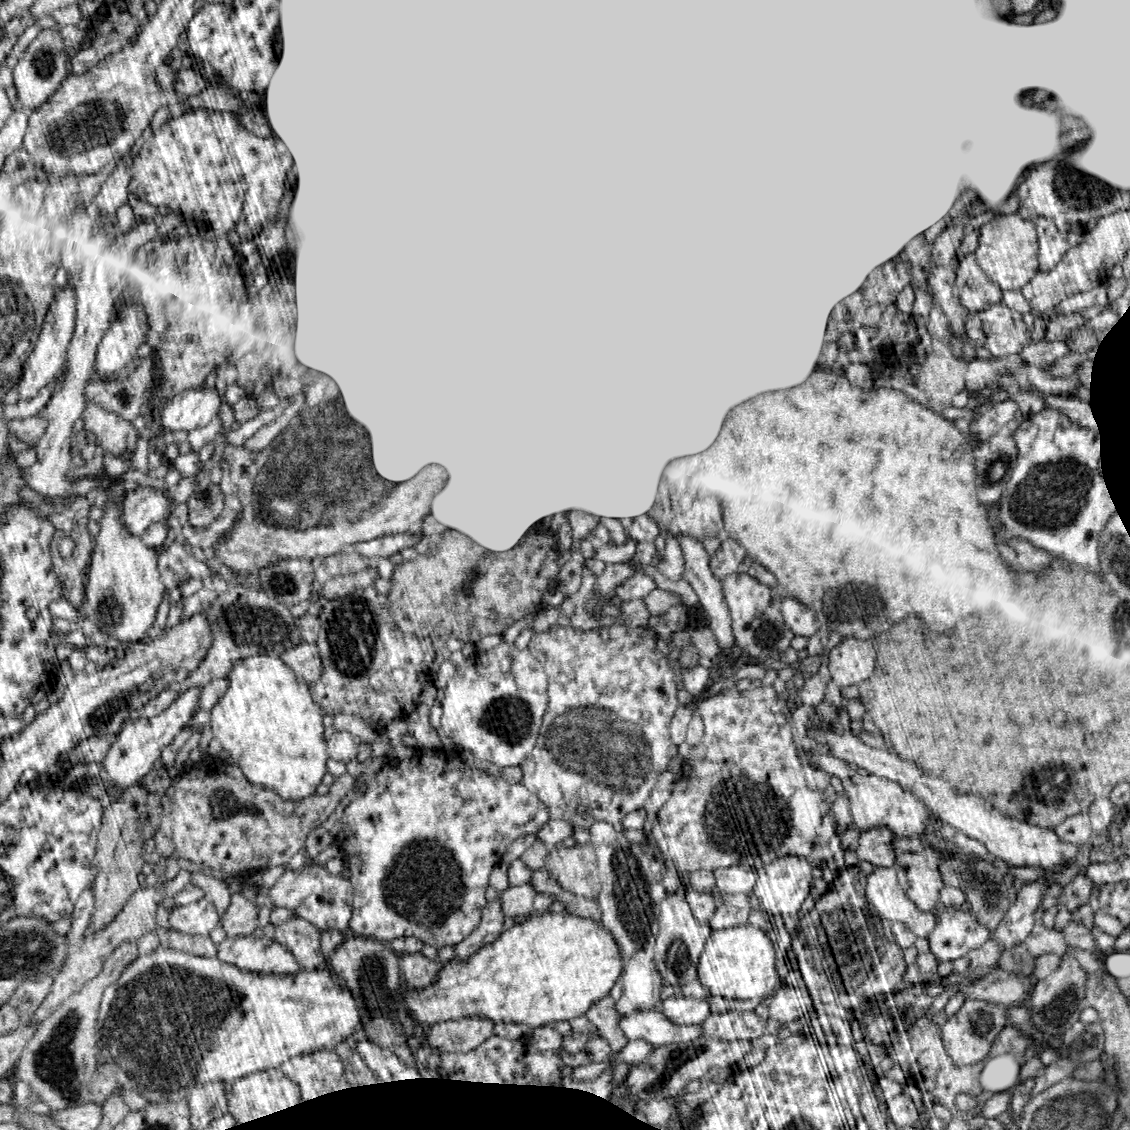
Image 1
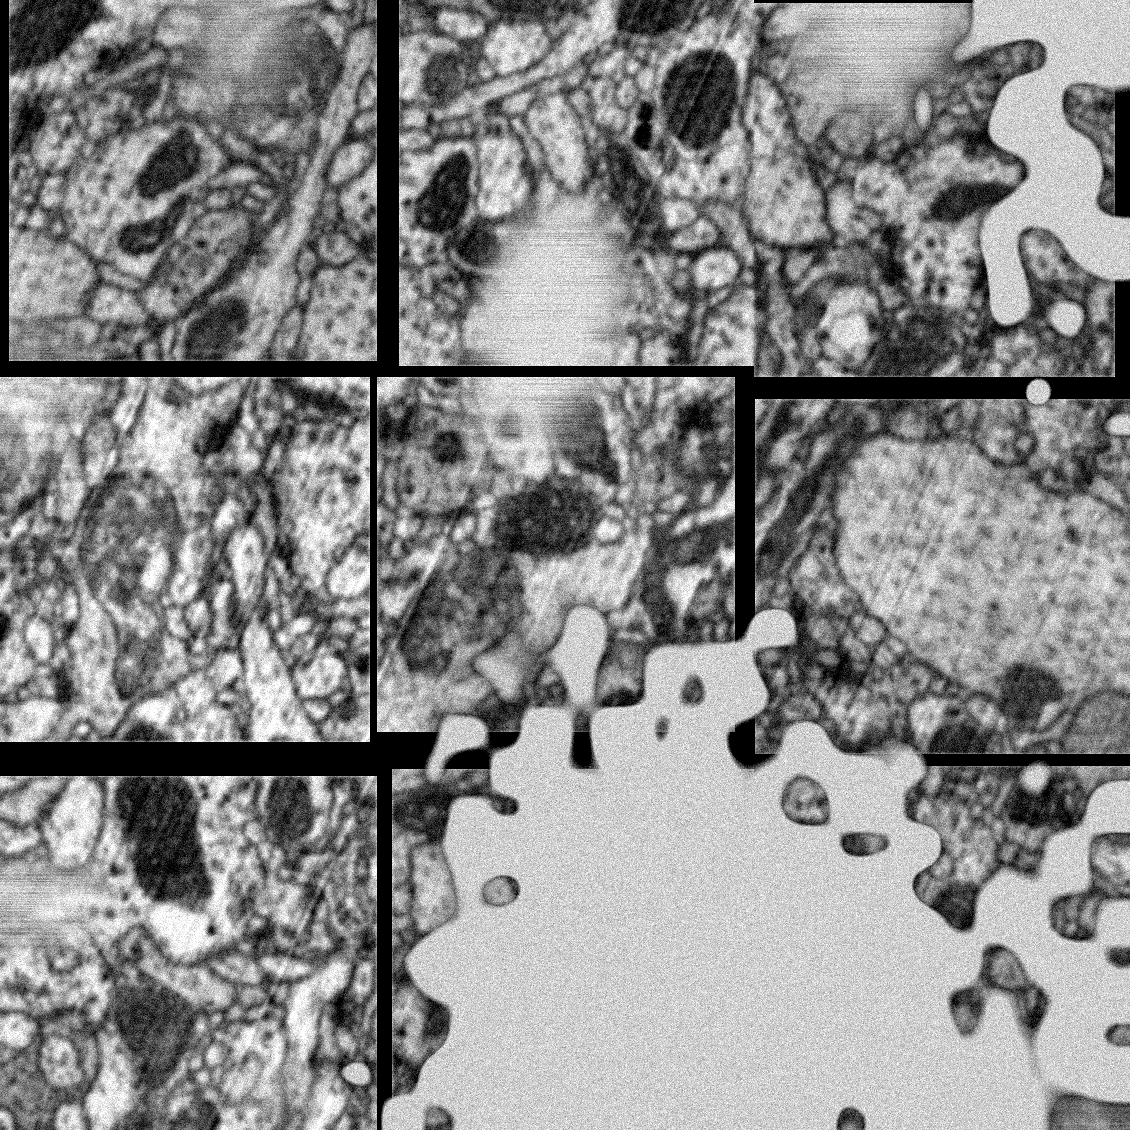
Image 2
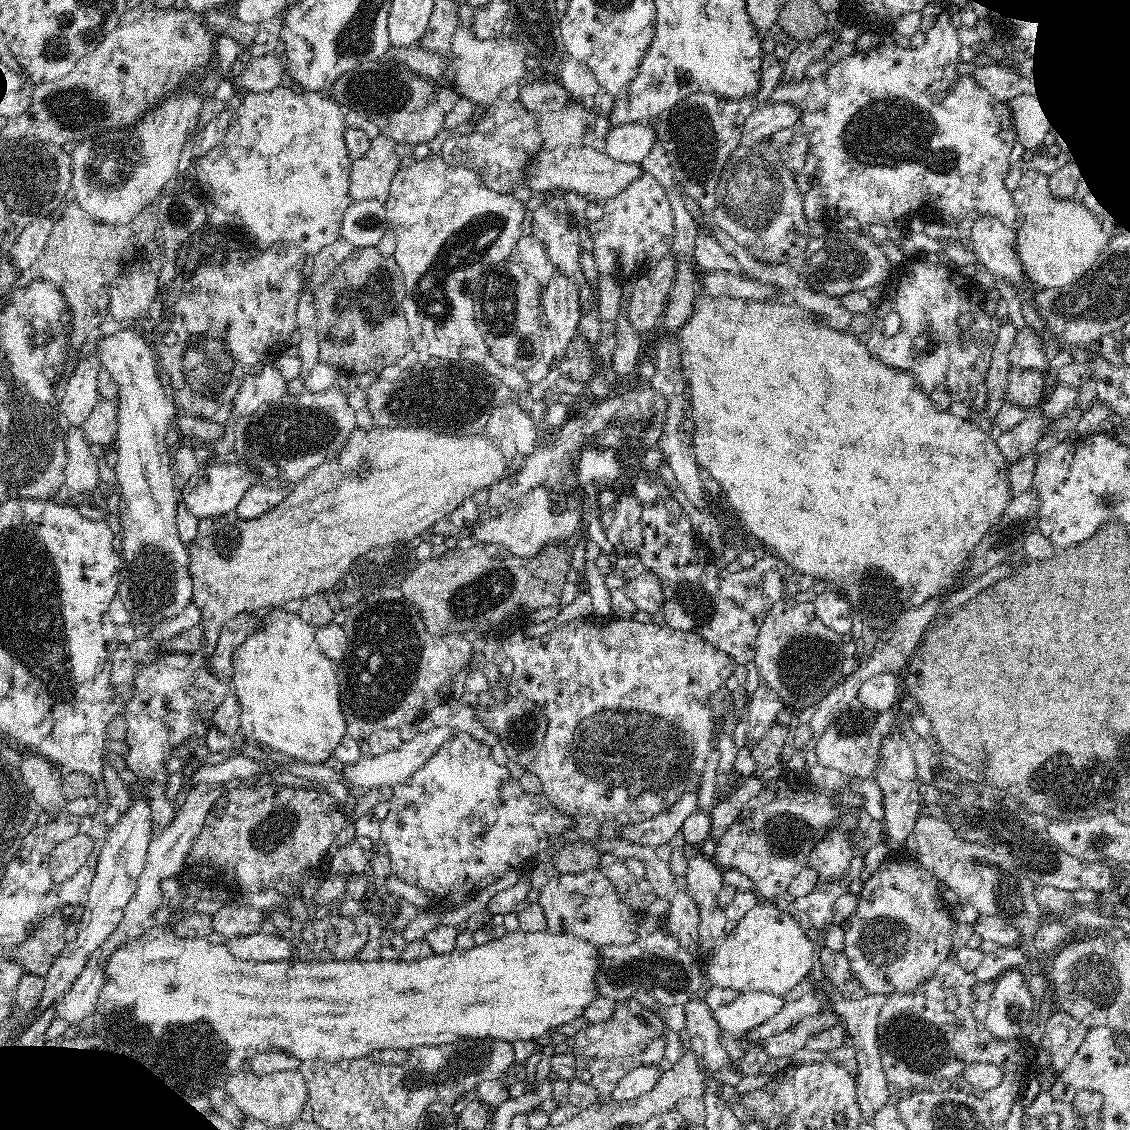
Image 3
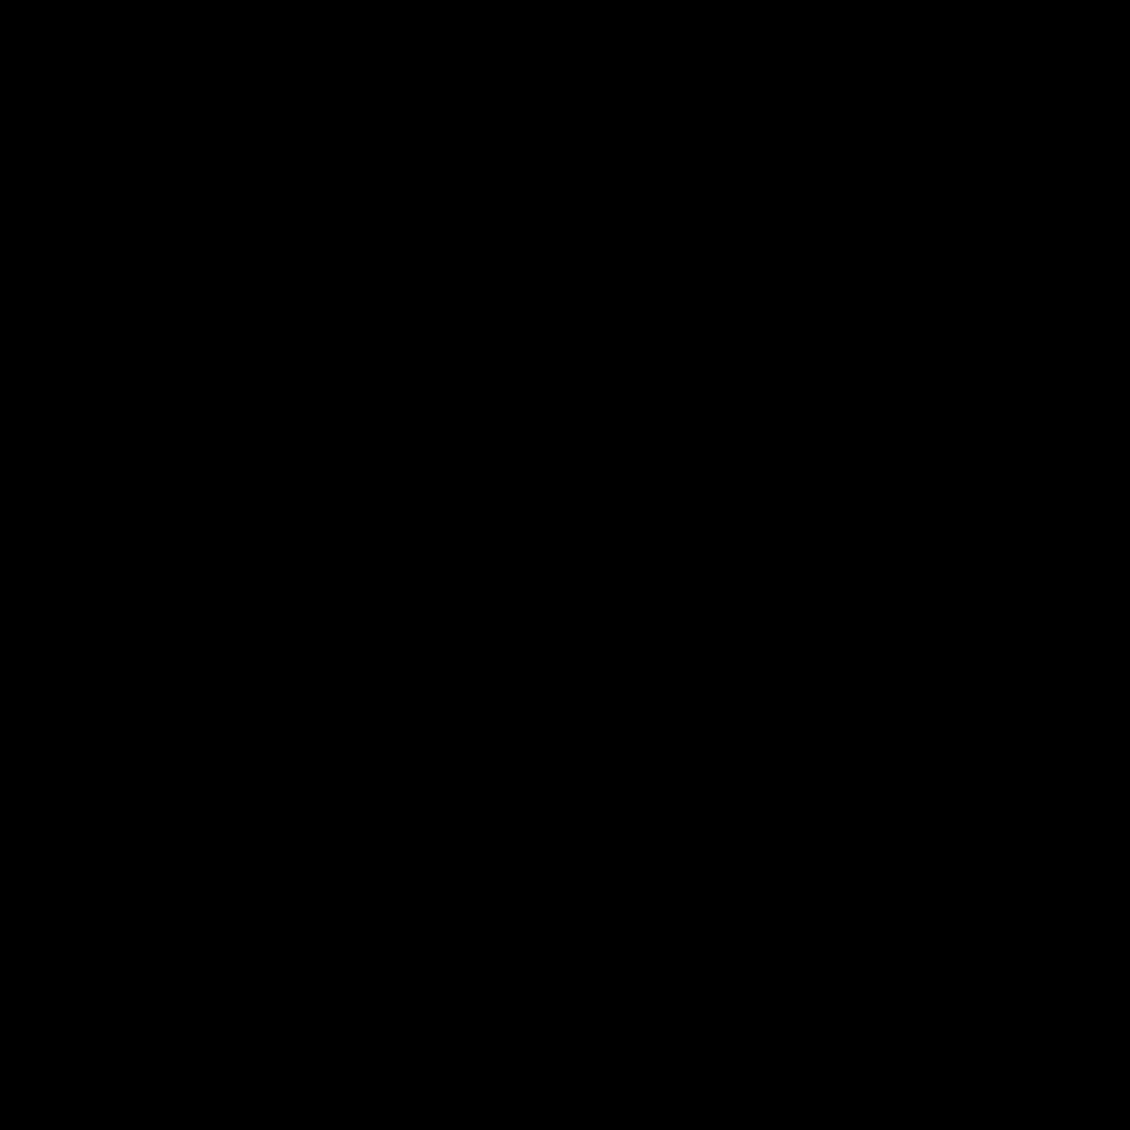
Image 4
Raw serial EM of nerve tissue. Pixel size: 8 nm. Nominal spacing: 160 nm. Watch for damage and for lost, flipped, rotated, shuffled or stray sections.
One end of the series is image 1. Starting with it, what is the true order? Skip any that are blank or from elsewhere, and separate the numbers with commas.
1, 2, 3

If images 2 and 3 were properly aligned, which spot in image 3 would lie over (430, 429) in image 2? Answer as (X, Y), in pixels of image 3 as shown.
(354, 280)

